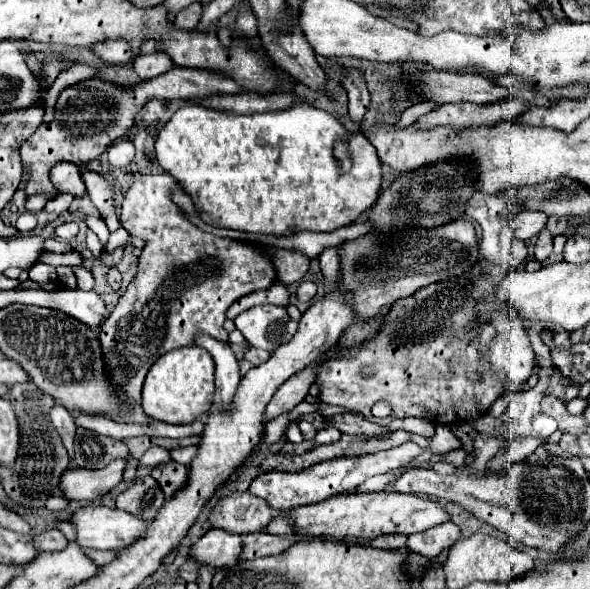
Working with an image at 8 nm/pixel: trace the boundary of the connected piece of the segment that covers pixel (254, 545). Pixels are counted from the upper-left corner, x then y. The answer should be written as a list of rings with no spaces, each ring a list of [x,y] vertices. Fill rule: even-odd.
[[[259,531],[259,533],[247,533],[243,535],[243,559],[257,559],[257,557],[267,557],[267,555],[279,555],[283,551],[287,551],[291,545],[307,541],[299,535],[291,535],[291,537],[279,537],[279,535],[271,535],[267,531]]]

